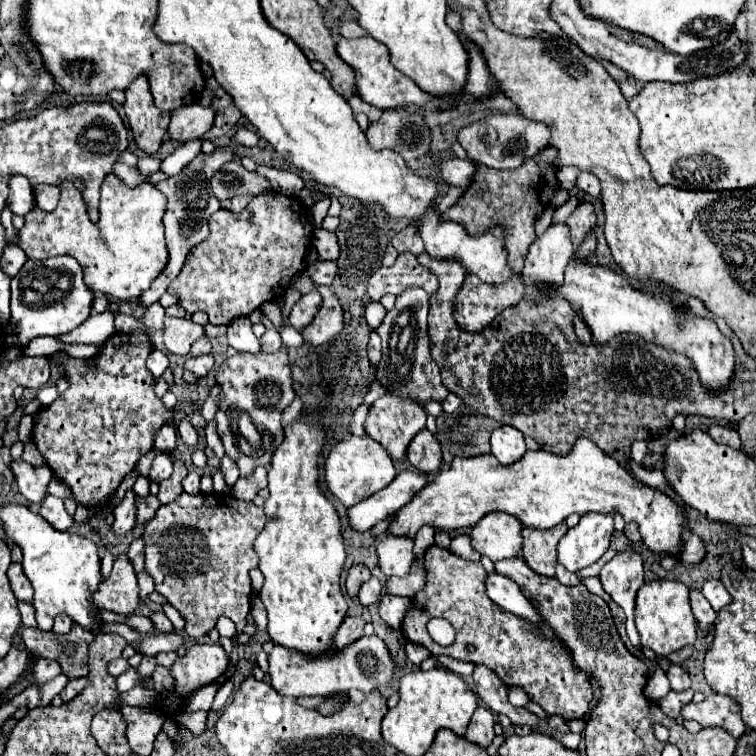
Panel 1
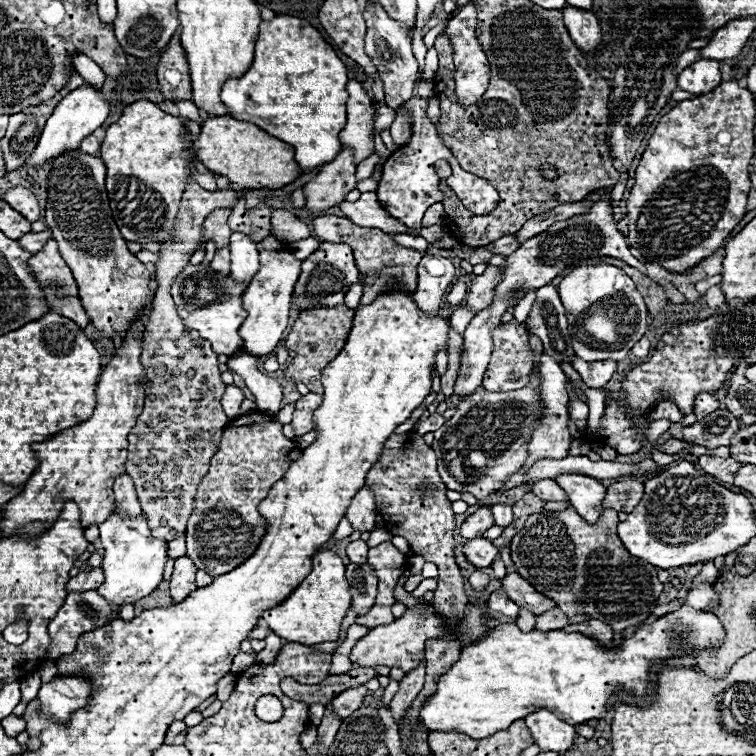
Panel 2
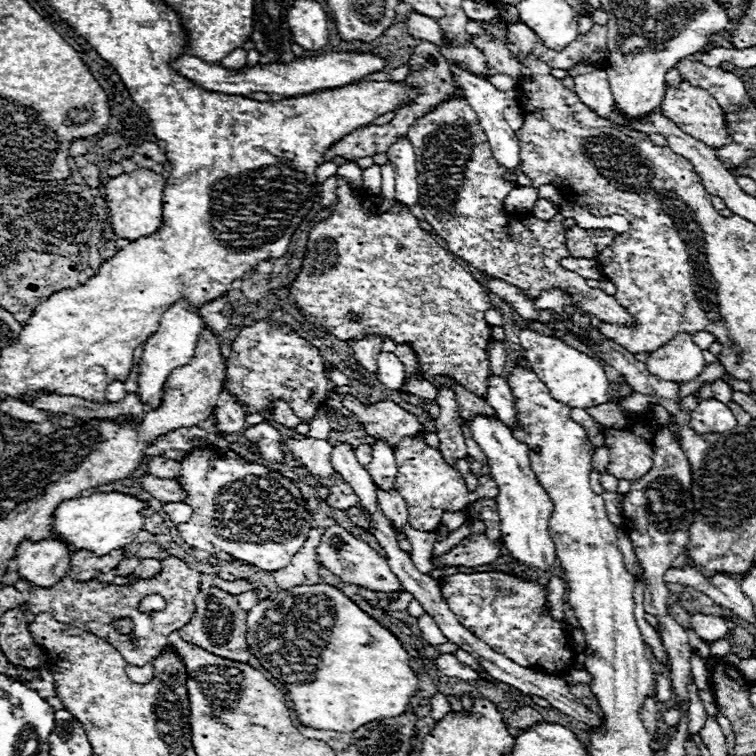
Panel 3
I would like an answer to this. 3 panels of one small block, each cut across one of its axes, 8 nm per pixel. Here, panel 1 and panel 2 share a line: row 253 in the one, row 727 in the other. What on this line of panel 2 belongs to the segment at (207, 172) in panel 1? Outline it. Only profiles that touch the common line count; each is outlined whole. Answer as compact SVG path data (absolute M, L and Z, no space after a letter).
M176 720L176 722L168 728L164 744L168 744L168 746L184 746L186 730L188 730L188 726L184 724L184 720Z

